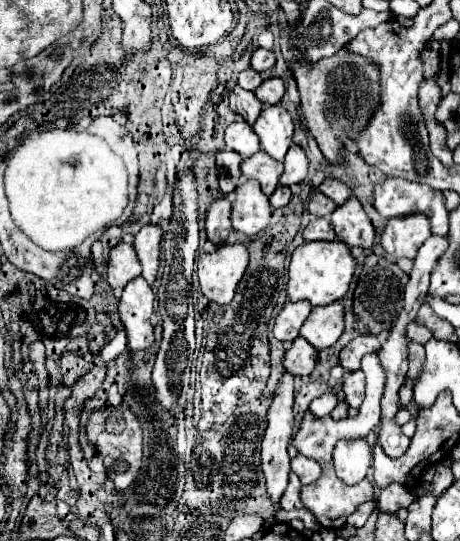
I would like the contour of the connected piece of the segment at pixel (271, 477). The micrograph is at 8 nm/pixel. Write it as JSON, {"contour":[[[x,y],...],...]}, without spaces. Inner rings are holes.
{"contour":[[[282,372],[278,384],[276,384],[276,392],[274,392],[274,400],[268,408],[268,428],[266,434],[262,438],[262,472],[266,476],[266,486],[268,486],[268,494],[272,498],[272,502],[278,502],[286,490],[288,484],[288,474],[290,474],[290,456],[288,456],[288,444],[292,440],[292,428],[294,428],[294,376],[290,372]]]}

